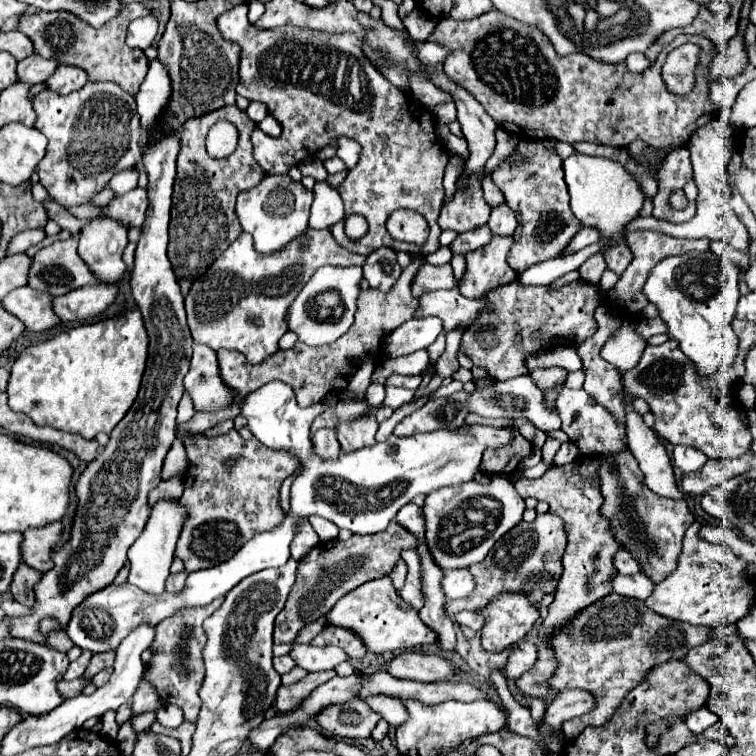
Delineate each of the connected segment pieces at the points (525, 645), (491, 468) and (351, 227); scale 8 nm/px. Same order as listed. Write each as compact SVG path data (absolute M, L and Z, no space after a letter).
M519 641L507 659L507 665L503 669L503 675L507 679L517 679L517 675L523 675L529 671L529 667L537 661L537 647L529 641Z
M513 427L513 431L515 431L515 437L513 437L515 441L511 445L501 447L501 449L487 449L483 453L483 461L481 461L483 473L513 475L519 471L521 461L531 453L533 445L517 431L517 427Z
M350 215L345 217L345 233L351 239L358 239L365 235L368 223L361 215Z

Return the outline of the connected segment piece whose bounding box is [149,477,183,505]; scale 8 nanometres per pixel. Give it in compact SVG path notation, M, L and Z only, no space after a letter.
M171 477L161 481L151 493L149 493L149 505L153 505L153 499L157 501L159 497L181 497L183 495L183 479L181 477Z

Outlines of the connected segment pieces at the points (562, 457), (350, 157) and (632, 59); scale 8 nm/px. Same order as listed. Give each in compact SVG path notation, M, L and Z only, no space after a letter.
M563 443L561 445L561 449L555 453L555 465L567 465L567 463L571 463L573 459L577 459L581 455L581 451L577 449L577 445L575 443Z
M341 137L341 139L339 139L337 157L343 159L343 163L345 163L349 169L357 165L359 153L361 153L361 145L359 145L355 139L351 139L351 137Z
M631 53L629 59L625 59L625 63L627 63L627 67L633 73L641 73L641 71L645 71L651 65L651 61L643 53Z

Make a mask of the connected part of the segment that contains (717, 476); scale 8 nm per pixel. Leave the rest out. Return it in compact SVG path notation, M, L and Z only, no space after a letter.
M741 455L737 459L707 459L699 471L683 475L683 489L691 495L703 495L711 487L745 473L751 459L753 455Z

